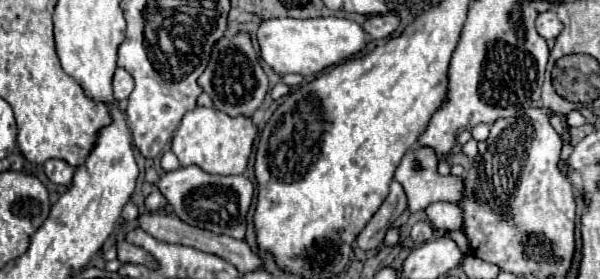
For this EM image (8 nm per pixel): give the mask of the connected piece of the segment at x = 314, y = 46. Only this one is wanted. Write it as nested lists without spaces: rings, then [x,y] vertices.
[[[270,18],[264,20],[256,32],[256,40],[260,44],[262,60],[280,76],[284,74],[302,74],[312,76],[320,70],[354,56],[366,44],[364,30],[346,18],[310,18],[310,20],[296,20],[296,18]]]

